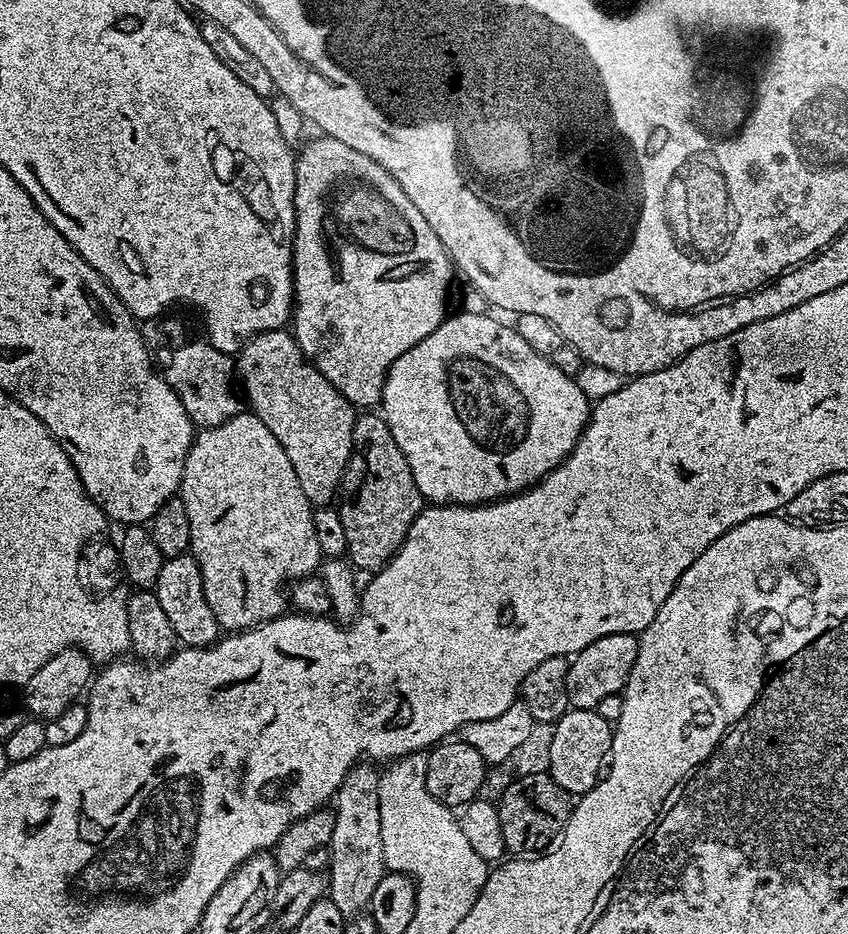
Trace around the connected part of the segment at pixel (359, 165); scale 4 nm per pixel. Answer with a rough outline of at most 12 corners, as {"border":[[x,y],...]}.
{"border":[[296,156],[306,359],[357,409],[446,319],[452,257],[374,158]]}

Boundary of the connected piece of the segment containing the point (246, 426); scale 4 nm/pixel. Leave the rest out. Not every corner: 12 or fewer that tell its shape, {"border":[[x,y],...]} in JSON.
{"border":[[242,410],[178,499],[221,629],[285,615],[322,563],[286,450]]}

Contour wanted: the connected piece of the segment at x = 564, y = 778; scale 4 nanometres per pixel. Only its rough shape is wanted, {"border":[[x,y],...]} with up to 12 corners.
{"border":[[591,708],[556,721],[548,775],[569,796],[602,778],[613,721]]}

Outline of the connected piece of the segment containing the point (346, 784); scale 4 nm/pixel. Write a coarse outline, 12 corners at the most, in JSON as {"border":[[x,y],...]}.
{"border":[[357,762],[334,797],[327,899],[359,916],[386,873],[380,772]]}

